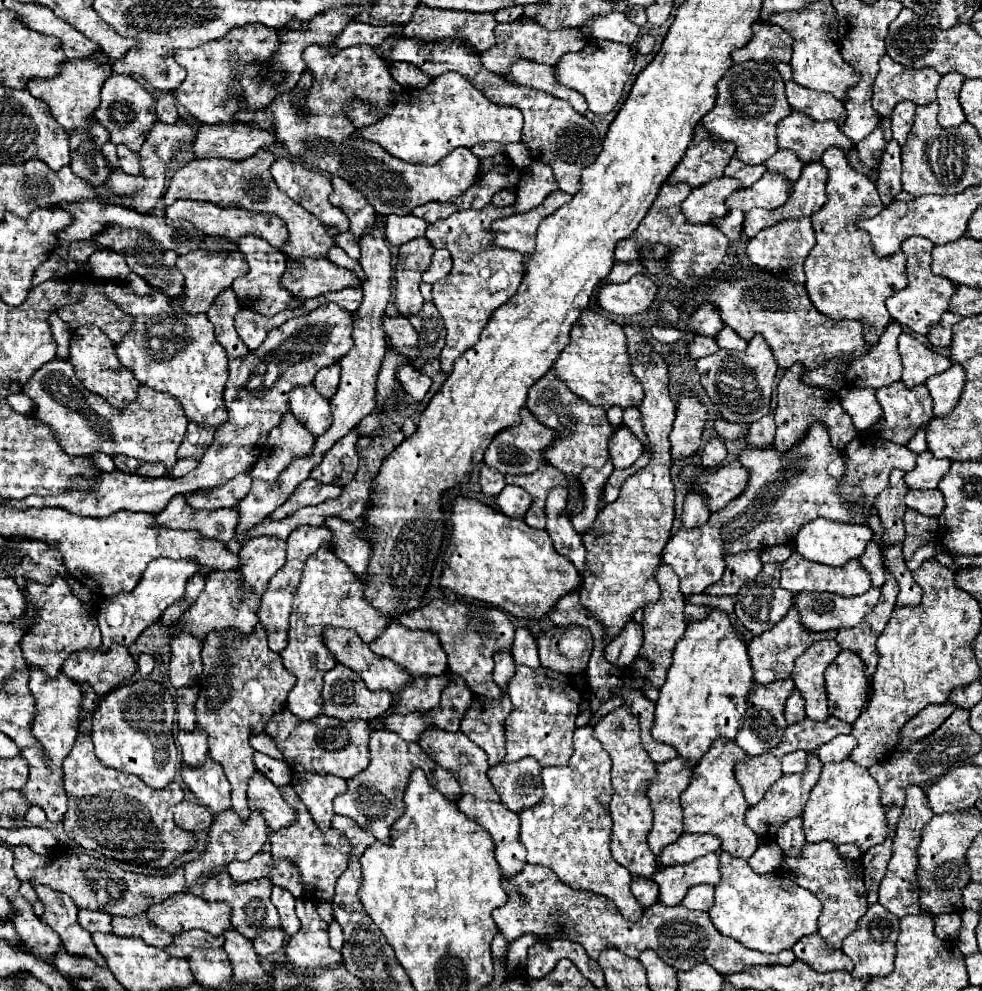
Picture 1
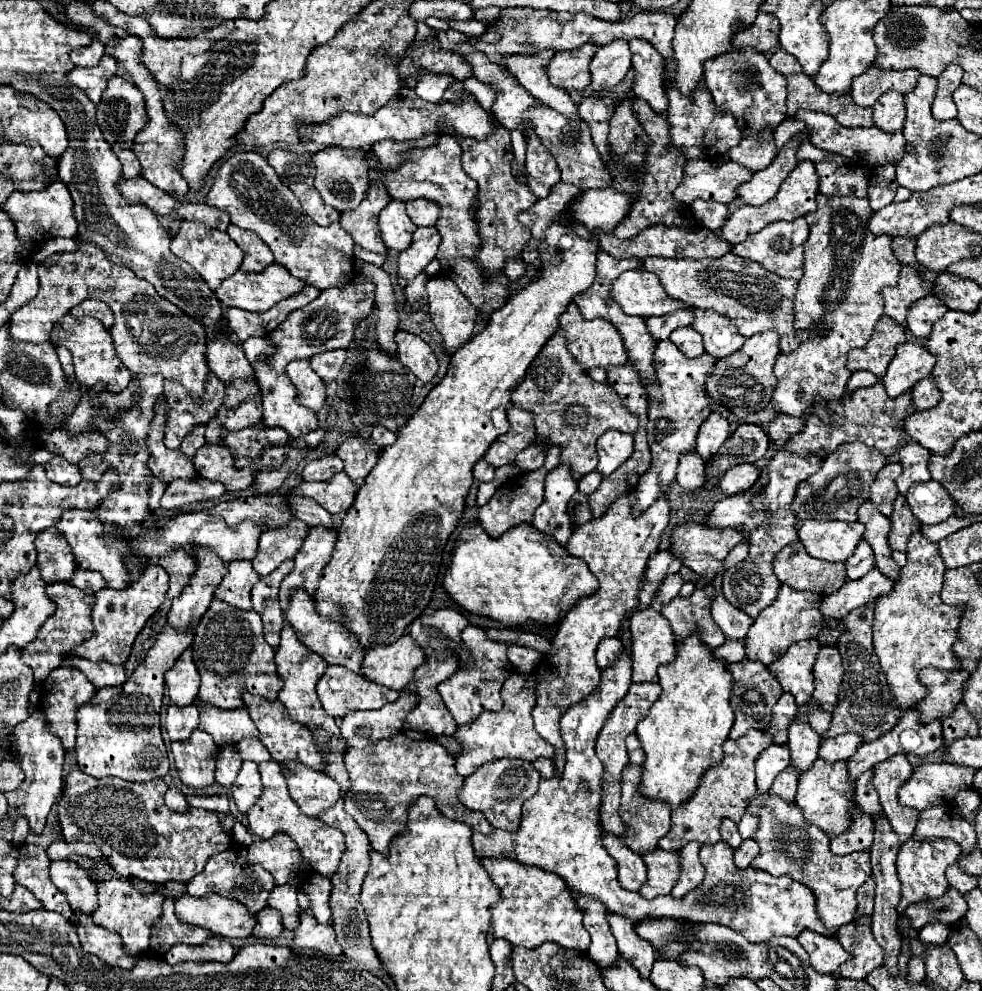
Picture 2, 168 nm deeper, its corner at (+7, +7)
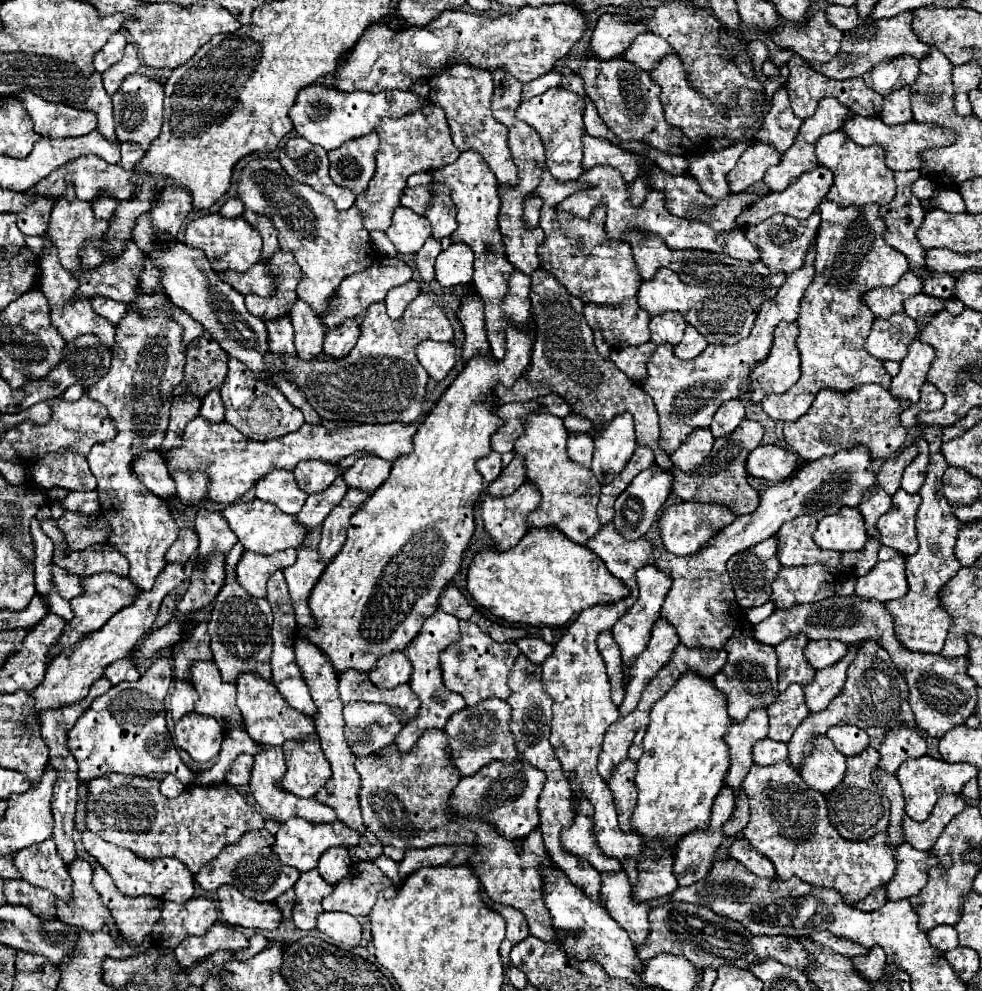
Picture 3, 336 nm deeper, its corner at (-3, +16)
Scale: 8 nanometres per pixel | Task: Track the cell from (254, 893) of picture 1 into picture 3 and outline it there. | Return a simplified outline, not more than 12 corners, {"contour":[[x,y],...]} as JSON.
{"contour":[[262,828],[226,846],[194,880],[274,902],[298,880]]}

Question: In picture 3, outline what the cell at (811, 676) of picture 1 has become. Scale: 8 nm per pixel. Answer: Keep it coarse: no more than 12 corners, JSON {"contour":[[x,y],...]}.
{"contour":[[806,636],[776,646],[778,690],[814,680],[804,648]]}

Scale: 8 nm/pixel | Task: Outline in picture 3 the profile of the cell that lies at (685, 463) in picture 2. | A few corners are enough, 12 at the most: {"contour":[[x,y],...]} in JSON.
{"contour":[[708,428],[694,430],[670,460],[696,472],[714,444]]}

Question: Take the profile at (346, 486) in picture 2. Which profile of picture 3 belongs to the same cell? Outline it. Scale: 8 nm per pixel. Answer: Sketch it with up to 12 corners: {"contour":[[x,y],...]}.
{"contour":[[366,456],[344,470],[348,488],[374,492],[392,462]]}

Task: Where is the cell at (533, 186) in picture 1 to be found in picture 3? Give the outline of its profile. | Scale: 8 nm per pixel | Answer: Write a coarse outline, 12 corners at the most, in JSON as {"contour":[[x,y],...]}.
{"contour":[[564,88],[522,102],[518,120],[560,180],[582,174],[584,102]]}

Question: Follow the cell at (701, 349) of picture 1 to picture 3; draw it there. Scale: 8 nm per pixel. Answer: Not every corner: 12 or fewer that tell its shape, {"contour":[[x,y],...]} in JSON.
{"contour":[[686,326],[684,338],[674,346],[682,360],[698,356],[706,348],[706,338]]}

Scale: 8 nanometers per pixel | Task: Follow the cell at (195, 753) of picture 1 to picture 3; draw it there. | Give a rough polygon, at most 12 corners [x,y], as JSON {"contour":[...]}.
{"contour":[[176,682],[170,712],[178,722],[194,712],[198,694],[190,684]]}

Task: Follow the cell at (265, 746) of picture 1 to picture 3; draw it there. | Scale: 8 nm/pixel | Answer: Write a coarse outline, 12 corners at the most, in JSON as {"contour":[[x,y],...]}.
{"contour":[[214,662],[194,664],[196,712],[224,732],[244,728],[236,686]]}

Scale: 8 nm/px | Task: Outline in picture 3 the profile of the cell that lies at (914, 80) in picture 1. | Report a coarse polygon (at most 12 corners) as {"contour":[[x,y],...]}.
{"contour":[[912,56],[876,64],[862,78],[880,96],[914,84]]}

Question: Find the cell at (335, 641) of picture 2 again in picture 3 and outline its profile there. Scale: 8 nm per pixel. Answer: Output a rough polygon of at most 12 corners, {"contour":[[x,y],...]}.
{"contour":[[300,548],[284,570],[296,624],[314,630],[308,596],[326,564],[314,548]]}

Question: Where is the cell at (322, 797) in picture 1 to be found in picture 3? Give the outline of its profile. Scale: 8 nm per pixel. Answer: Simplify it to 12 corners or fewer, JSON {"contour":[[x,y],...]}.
{"contour":[[318,736],[288,740],[280,786],[314,798],[330,780]]}

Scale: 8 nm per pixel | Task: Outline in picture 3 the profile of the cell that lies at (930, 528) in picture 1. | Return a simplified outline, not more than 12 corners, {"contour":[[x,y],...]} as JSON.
{"contour":[[900,488],[876,524],[880,544],[906,556],[918,550],[920,496]]}

